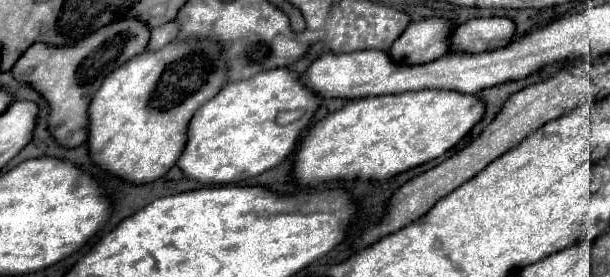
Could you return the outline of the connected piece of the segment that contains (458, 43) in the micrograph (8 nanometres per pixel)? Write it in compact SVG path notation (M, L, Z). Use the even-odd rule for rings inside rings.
M475 18L451 30L449 50L459 54L499 50L511 42L513 32L515 24L507 18Z

